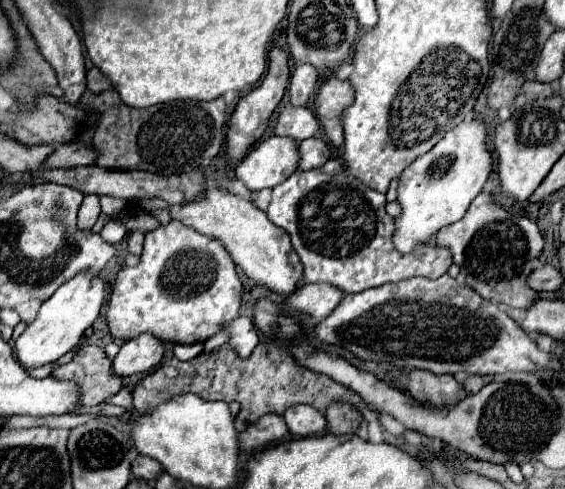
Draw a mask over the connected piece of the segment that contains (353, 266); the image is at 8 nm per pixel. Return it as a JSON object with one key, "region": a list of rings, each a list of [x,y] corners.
{"region":[[[318,169],[310,171],[298,171],[290,175],[284,183],[276,185],[272,189],[272,201],[268,205],[268,219],[288,231],[292,235],[292,247],[298,253],[302,265],[304,265],[304,275],[302,275],[302,285],[304,283],[330,283],[338,287],[344,293],[360,293],[370,287],[380,287],[384,283],[394,283],[402,281],[408,277],[442,277],[448,267],[452,265],[452,255],[448,249],[438,247],[438,245],[418,245],[412,253],[402,255],[394,249],[392,245],[392,233],[394,233],[394,219],[386,213],[384,209],[384,221],[380,217],[380,209],[386,205],[386,195],[378,193],[370,187],[366,187],[362,181],[340,173],[340,175],[324,175]]]}

